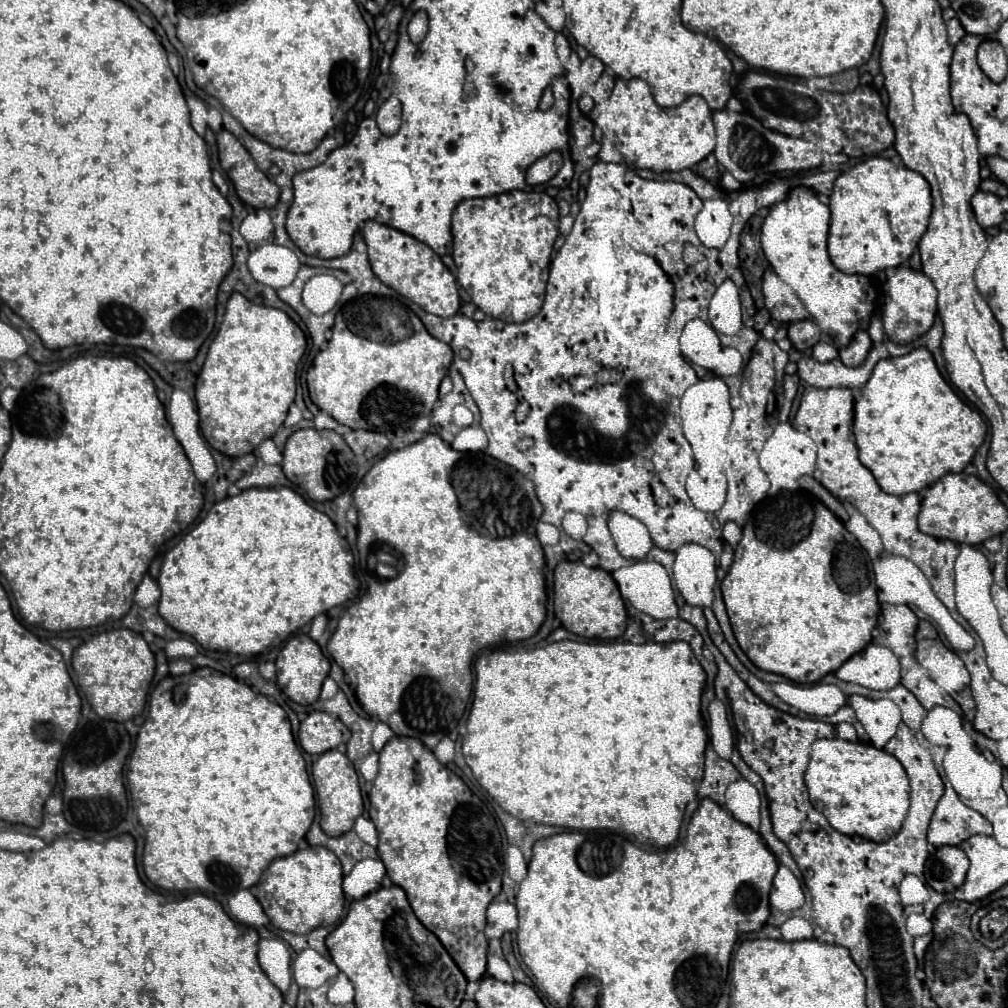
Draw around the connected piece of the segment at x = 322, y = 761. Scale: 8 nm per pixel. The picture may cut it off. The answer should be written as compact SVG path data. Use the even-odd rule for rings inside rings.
M331 749L319 755L312 766L312 782L320 812L320 826L327 835L343 835L353 829L355 819L363 813L363 795L359 789L359 777L353 763L339 749Z

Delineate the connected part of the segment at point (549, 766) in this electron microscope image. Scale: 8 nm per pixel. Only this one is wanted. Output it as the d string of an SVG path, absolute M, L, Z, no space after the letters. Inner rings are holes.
M564 640L557 641L540 647L540 645L527 646L519 645L506 648L489 648L482 651L479 657L476 657L474 662L474 687L471 711L467 720L466 728L467 732L462 737L463 755L465 755L465 761L467 765L471 767L473 775L477 777L479 785L501 805L501 809L505 809L507 813L511 813L513 817L521 819L527 827L533 825L533 823L539 823L539 825L553 825L553 827L561 827L565 831L583 831L583 829L615 829L615 831L621 831L621 835L625 838L631 839L631 836L638 845L652 845L657 849L672 846L676 843L679 837L679 831L681 829L681 821L683 821L683 813L685 813L685 805L695 799L695 793L697 793L697 783L699 783L699 777L701 777L701 769L703 769L703 761L705 761L705 747L707 747L707 725L705 725L705 719L701 715L701 691L703 691L703 685L705 685L705 671L703 667L699 665L693 649L689 643L683 643L683 641L673 641L673 643L655 643L645 642L643 645L635 645L631 642L623 642L618 640L610 641L572 641ZM687 769L697 769L695 771L695 779L687 773Z

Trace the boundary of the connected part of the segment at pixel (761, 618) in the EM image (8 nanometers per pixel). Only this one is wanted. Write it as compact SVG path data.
M785 491L785 493L775 493L771 497L765 497L755 505L755 509L749 513L745 525L743 525L743 539L735 549L735 561L731 563L725 579L721 581L721 593L723 601L731 619L733 633L741 645L741 649L747 653L747 657L765 671L783 675L795 683L809 685L817 683L823 675L839 669L851 655L859 653L869 641L871 641L871 631L877 625L877 613L879 613L879 599L877 599L877 585L873 579L873 561L867 555L867 551L859 545L859 541L845 529L843 521L833 515L817 497L813 497L807 491Z

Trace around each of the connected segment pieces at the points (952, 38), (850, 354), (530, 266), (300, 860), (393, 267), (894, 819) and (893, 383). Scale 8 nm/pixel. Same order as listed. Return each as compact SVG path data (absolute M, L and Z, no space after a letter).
M949 19L949 21L947 21L947 31L949 31L949 43L951 43L951 45L957 45L957 43L961 41L961 37L965 35L959 19Z
M861 329L861 331L857 331L853 335L853 339L851 339L851 343L847 347L839 349L839 359L845 365L859 365L865 359L865 355L869 353L871 343L873 343L871 337Z
M511 191L511 193L501 193L495 197L481 197L481 199L465 199L457 205L455 213L452 215L452 235L453 235L453 259L456 266L455 276L459 285L471 295L473 303L485 311L491 317L503 319L507 323L521 323L531 319L533 315L539 313L543 299L545 299L545 287L547 287L547 277L549 277L549 265L551 265L551 255L553 255L553 245L559 235L559 207L557 203L547 195L539 191Z
M305 847L271 861L261 879L261 889L273 899L259 899L275 927L291 933L307 933L319 925L334 925L344 916L345 895L341 889L341 861L327 847Z
M367 221L363 227L363 239L369 249L369 261L373 267L373 273L391 289L399 291L413 303L417 303L427 313L439 315L439 317L451 317L459 311L459 291L455 285L453 273L445 267L441 257L431 251L425 243L417 241L415 237L401 233L389 225L383 225L379 221Z
M817 739L811 749L805 783L813 807L829 819L833 829L871 841L885 841L889 833L901 831L911 805L911 787L903 765L887 751L861 741Z
M915 347L907 355L885 357L875 365L871 379L855 401L853 435L859 447L859 461L873 473L879 487L891 495L905 495L933 485L951 471L963 471L985 441L987 425L981 413L963 403L951 385L945 383L933 355L925 347Z

